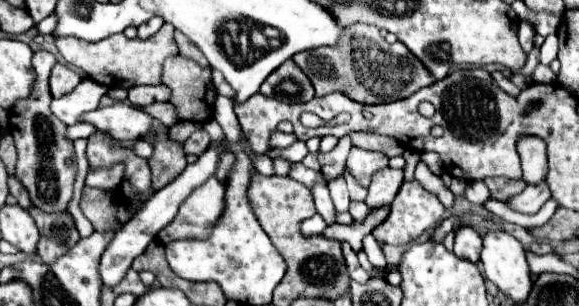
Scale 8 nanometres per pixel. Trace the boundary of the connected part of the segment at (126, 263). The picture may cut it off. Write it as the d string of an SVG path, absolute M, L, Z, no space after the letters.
M212 145L202 157L198 157L196 163L188 165L180 177L176 177L170 185L166 185L166 189L154 193L154 197L148 199L148 201L142 205L142 209L140 209L128 223L124 223L124 225L120 227L120 231L116 231L114 239L108 243L106 251L104 251L102 257L100 257L100 267L98 267L98 271L100 271L102 285L114 287L114 285L118 285L118 283L124 279L124 275L126 275L126 271L130 269L134 257L138 257L140 253L144 253L146 247L148 247L148 243L154 241L156 235L176 217L178 207L180 207L182 201L190 195L190 191L196 189L198 185L202 185L210 175L216 173L218 153L220 153L220 149L218 149L216 145Z

